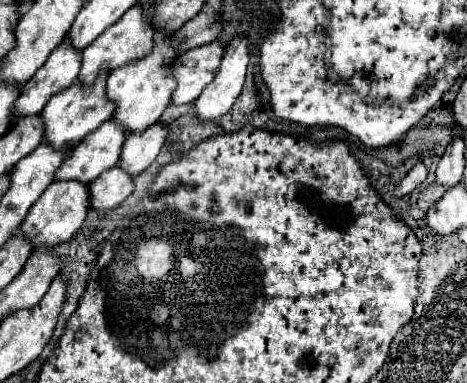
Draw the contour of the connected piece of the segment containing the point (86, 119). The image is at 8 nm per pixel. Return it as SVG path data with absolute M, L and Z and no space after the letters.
M102 76L102 80L98 80L98 88L90 88L90 92L78 92L78 88L74 88L72 84L70 88L50 98L50 102L40 112L42 126L44 126L44 142L48 146L52 146L54 150L76 148L90 132L94 132L100 124L110 120L110 104L102 100L102 92L106 86L104 80L106 76Z

